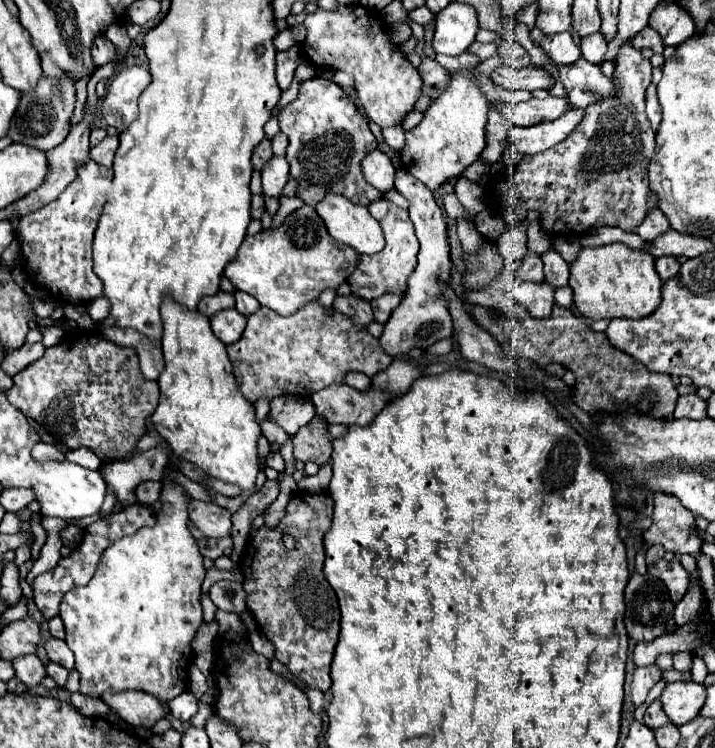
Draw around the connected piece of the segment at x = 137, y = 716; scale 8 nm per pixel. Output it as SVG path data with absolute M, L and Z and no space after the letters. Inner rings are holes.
M137 690L119 692L119 694L105 692L103 702L131 726L151 728L157 720L161 720L165 716L163 704L155 696L137 692Z

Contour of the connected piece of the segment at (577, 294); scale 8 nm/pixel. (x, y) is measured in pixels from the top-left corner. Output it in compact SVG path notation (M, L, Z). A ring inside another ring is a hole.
M607 244L597 248L583 248L579 258L571 264L569 286L573 288L573 304L581 316L591 320L603 318L645 318L661 304L661 278L655 272L655 258L643 250L631 250L625 244Z

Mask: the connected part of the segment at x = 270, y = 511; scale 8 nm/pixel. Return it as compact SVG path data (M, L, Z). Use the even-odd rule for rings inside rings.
M271 505L267 510L265 510L265 525L275 527L279 524L279 520L284 516L284 507L278 507L276 505Z

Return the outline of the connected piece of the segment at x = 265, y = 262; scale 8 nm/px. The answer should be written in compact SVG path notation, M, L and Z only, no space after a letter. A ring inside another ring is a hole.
M303 206L297 210L297 232L293 216L289 216L287 226L279 230L263 230L257 236L247 236L237 256L227 264L225 276L237 290L257 298L261 306L289 316L313 302L323 290L343 284L357 266L357 260L359 254L351 246L343 246L329 236L315 208Z

